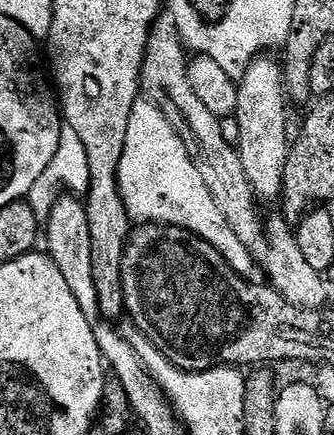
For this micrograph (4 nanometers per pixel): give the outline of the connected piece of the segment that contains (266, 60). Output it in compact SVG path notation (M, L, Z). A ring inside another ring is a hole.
M260 55L252 60L251 66L238 78L237 84L237 107L234 113L235 129L239 133L237 148L241 167L245 167L245 175L253 187L256 198L278 198L283 191L283 172L287 162L289 148L289 136L287 137L287 105L288 98L285 96L283 87L283 71L280 62L274 61L274 56Z

